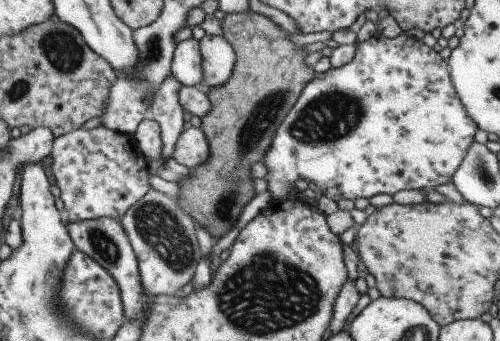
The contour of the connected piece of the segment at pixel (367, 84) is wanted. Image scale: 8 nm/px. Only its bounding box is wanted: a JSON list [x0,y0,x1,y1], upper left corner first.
[265,32,478,202]

